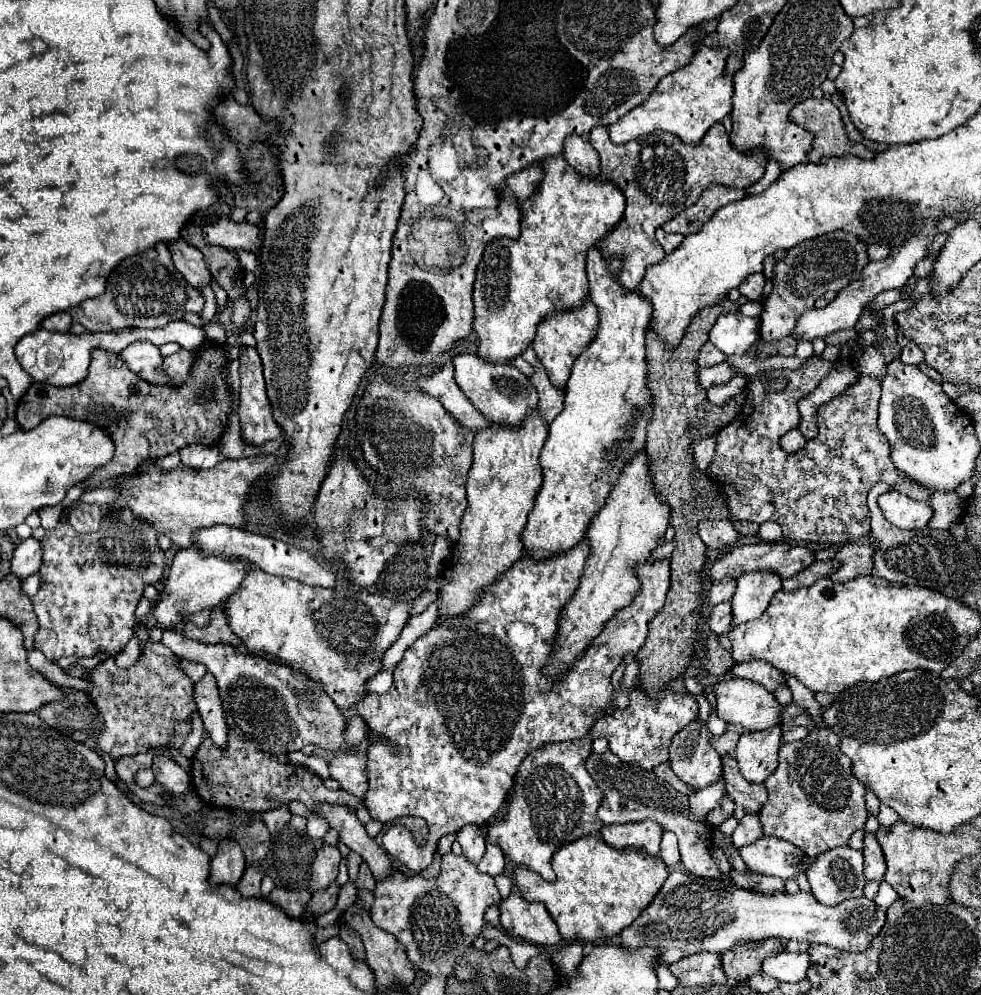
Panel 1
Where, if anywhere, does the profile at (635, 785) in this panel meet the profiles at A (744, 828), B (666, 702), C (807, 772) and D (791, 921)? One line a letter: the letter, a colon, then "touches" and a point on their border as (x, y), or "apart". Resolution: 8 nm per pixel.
A: apart
B: touches (629, 762)
C: apart
D: touches (707, 877)

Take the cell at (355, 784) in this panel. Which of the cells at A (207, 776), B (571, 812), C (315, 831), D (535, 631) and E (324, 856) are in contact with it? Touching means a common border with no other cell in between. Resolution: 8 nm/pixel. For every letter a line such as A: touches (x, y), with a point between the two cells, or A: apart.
A: touches (351, 794)
B: apart
C: apart
D: touches (366, 776)
E: apart

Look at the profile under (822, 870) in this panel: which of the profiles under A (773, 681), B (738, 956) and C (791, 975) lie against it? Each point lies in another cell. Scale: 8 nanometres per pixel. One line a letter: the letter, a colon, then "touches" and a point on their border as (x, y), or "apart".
A: apart
B: apart
C: apart

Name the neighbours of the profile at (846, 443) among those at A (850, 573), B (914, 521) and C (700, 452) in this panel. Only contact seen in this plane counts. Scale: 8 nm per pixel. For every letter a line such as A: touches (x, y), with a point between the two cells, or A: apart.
A: touches (853, 540)
B: touches (917, 500)
C: touches (714, 452)

